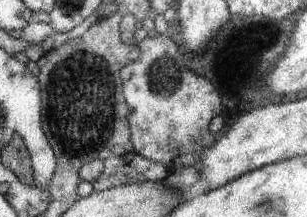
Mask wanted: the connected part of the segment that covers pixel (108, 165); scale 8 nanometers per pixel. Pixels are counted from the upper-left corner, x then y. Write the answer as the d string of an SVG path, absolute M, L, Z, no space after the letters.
M135 152L123 154L123 156L111 156L103 162L103 172L93 182L94 191L103 191L133 183L161 182L170 176L161 164L151 162L149 158Z

